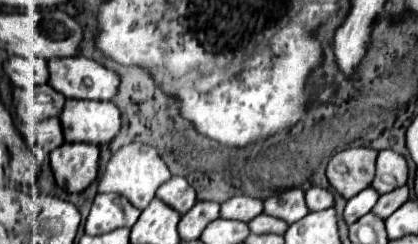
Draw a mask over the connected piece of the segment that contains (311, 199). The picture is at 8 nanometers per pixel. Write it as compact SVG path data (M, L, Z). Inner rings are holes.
M311 186L305 192L305 202L307 202L309 210L323 210L323 208L333 206L333 194L329 190L325 190L325 188Z

